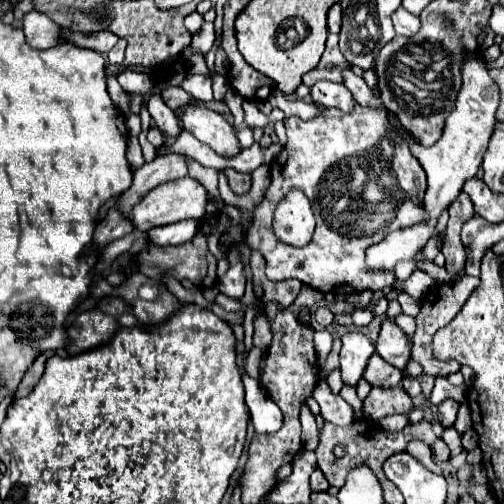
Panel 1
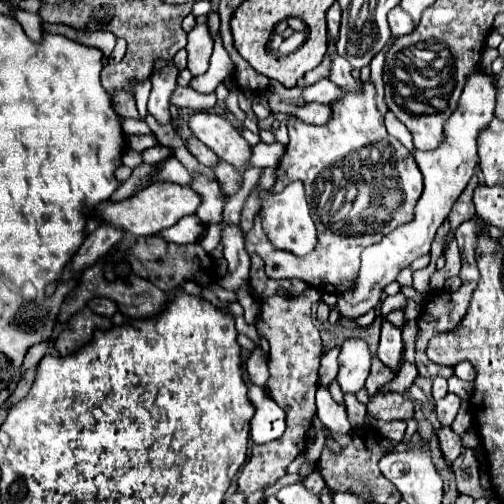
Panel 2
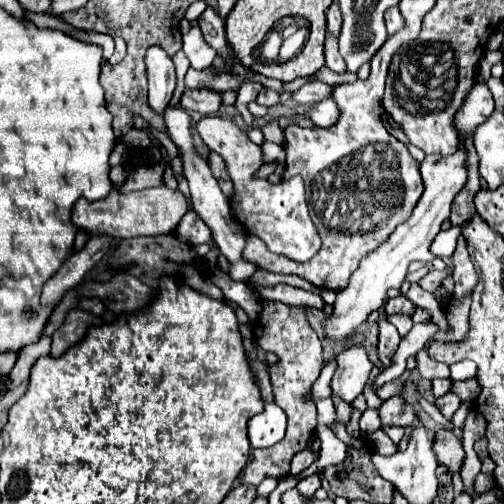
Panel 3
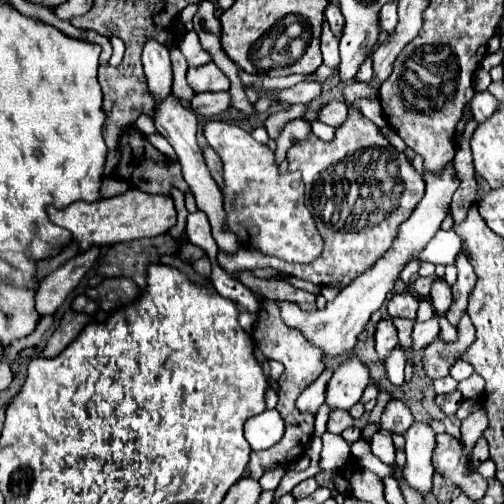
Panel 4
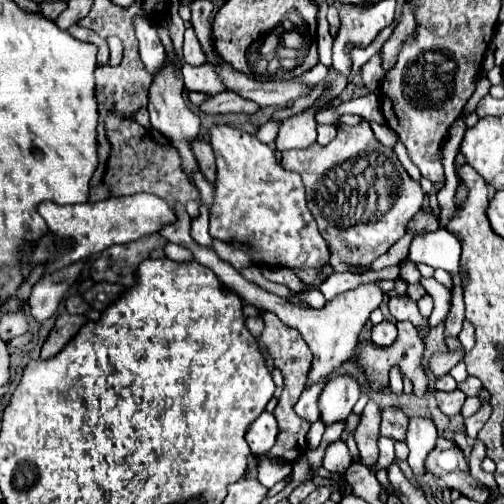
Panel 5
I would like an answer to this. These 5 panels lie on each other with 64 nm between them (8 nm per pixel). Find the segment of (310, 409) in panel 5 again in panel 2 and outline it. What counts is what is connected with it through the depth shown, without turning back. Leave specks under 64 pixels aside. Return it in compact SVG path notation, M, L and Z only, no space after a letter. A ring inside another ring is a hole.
M332 348L328 350L324 356L322 356L322 366L320 366L320 386L328 386L334 378L336 378L336 372L338 372L338 348Z

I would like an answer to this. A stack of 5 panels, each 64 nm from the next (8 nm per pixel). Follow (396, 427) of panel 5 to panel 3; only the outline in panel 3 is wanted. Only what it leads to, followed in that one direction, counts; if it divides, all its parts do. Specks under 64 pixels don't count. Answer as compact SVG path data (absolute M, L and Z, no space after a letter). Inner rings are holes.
M392 396L388 400L382 402L382 406L378 408L380 420L384 426L410 426L416 420L414 408L402 398L402 396Z

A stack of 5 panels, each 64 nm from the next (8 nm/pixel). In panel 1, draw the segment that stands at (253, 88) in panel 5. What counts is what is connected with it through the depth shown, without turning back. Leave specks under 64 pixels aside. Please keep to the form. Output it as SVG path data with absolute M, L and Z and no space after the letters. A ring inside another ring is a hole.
M316 82L312 86L312 100L324 106L340 108L342 112L352 112L352 108L356 106L352 92L344 88L344 84L336 84L336 82Z

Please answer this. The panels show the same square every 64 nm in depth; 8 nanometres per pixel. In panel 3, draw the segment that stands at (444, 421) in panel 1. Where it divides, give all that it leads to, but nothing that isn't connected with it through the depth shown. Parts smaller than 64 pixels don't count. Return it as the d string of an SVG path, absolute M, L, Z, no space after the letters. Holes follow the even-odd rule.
M448 392L448 394L444 394L444 396L440 396L440 398L436 400L436 406L438 406L438 410L442 412L442 416L444 416L446 420L452 420L454 412L460 408L460 398L458 398L456 394Z

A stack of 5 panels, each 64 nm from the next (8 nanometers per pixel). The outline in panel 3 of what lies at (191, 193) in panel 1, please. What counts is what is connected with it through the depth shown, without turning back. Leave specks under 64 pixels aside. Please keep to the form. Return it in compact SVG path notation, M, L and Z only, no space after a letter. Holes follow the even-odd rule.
M162 184L156 188L130 192L130 194L120 194L118 190L112 190L106 198L96 202L88 202L80 198L74 206L72 222L78 228L84 228L88 234L108 234L114 238L160 236L160 234L170 234L188 210L190 210L188 198L182 192L170 190L166 184Z

